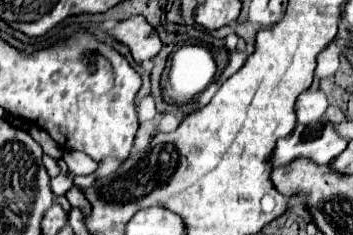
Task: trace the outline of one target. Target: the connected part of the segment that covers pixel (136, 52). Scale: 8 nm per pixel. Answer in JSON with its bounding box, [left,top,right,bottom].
[109,16,161,62]

